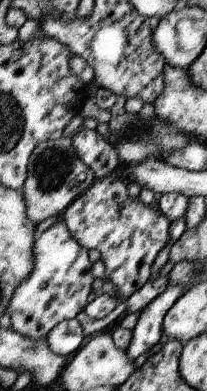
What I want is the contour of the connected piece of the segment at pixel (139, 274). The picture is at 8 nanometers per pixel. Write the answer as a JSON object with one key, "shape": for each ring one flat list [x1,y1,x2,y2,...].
{"shape":[[115,172,103,178,95,178,89,189,84,191,60,217,63,223,68,224,69,231,72,232,81,247,99,251,101,261,105,265,104,277,112,281,117,288,116,292,115,289,113,291,115,294,110,296,108,293,103,293,93,299,88,307,85,307,85,313,91,319,99,320,107,317,119,304,127,301,129,296,135,293,137,289,143,287,151,275,153,261,155,261,159,252,166,247,170,239,171,221,167,219,167,215,163,215,159,207,153,209,153,207,140,201,139,198,131,197,127,185,128,183]]}

